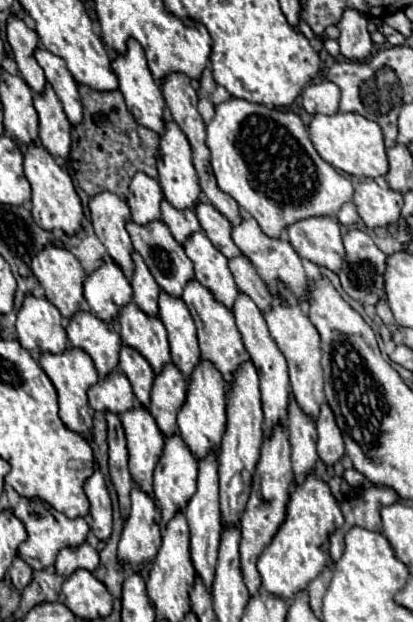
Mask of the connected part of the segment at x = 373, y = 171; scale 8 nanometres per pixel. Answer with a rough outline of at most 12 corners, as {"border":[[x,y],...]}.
{"border":[[356,112],[314,114],[308,132],[336,170],[388,172],[384,136]]}

